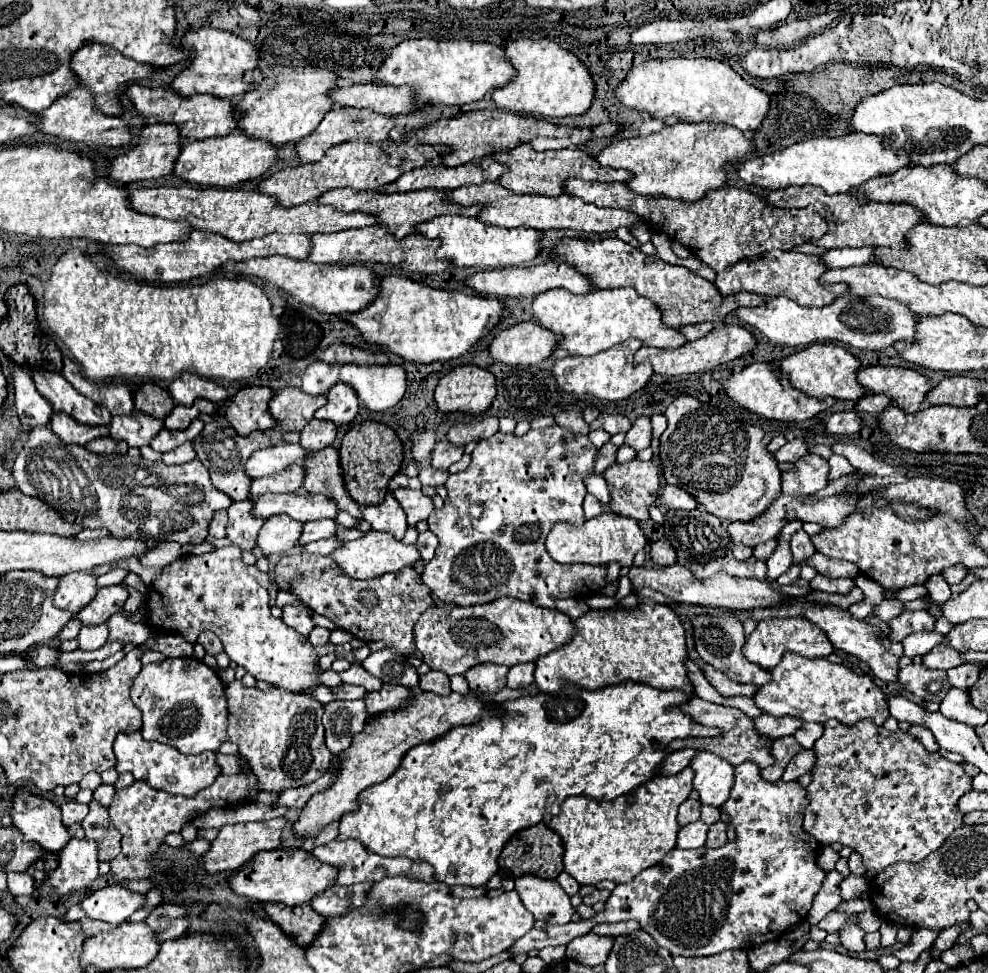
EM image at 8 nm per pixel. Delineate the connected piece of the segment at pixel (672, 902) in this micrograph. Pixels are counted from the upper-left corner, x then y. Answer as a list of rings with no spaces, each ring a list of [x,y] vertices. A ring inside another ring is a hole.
[[[745,762],[737,766],[731,798],[723,806],[735,829],[736,839],[733,842],[723,844],[721,848],[673,848],[659,864],[641,872],[633,882],[617,884],[609,900],[605,902],[605,910],[597,912],[591,920],[569,922],[563,926],[547,924],[541,930],[533,928],[511,946],[513,954],[567,944],[569,940],[591,932],[591,928],[595,928],[597,924],[621,920],[637,920],[641,928],[645,928],[645,932],[649,932],[661,948],[667,948],[671,952],[671,956],[711,956],[729,948],[745,950],[765,944],[769,940],[777,940],[791,926],[807,918],[813,898],[817,896],[825,880],[825,872],[815,862],[821,844],[803,830],[805,804],[807,792],[803,786],[799,786],[799,782],[779,780],[777,784],[769,784],[759,776],[759,768],[755,764]]]

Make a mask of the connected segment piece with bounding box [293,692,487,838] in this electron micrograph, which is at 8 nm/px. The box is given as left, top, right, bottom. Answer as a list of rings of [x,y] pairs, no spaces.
[[[433,692],[415,694],[409,704],[401,710],[385,712],[383,716],[373,718],[369,724],[365,724],[365,730],[353,738],[353,744],[339,754],[341,766],[337,772],[337,780],[329,790],[323,790],[321,794],[315,794],[303,808],[297,824],[293,826],[295,832],[299,832],[303,838],[317,836],[321,828],[333,820],[339,820],[349,810],[357,810],[359,794],[383,780],[387,780],[397,768],[399,760],[417,744],[431,742],[433,738],[443,736],[453,726],[473,724],[483,714],[483,708],[487,704],[477,700],[473,694],[461,696],[457,692],[451,692],[449,696],[437,696]]]

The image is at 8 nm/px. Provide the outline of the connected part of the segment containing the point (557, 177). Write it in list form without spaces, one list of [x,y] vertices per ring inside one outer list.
[[[521,144],[513,152],[501,156],[501,162],[509,166],[509,172],[501,176],[501,184],[515,194],[561,196],[563,194],[563,182],[567,178],[581,178],[581,180],[593,180],[593,182],[629,182],[633,178],[633,174],[627,170],[603,168],[595,156],[591,156],[579,148],[537,152],[531,148],[531,144]]]

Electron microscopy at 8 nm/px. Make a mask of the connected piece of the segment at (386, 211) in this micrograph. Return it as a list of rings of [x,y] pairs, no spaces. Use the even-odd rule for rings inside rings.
[[[351,188],[345,190],[329,190],[323,196],[319,196],[321,204],[331,204],[335,208],[341,208],[345,212],[353,212],[353,210],[361,210],[361,212],[369,212],[377,216],[377,222],[387,226],[391,230],[391,234],[395,238],[405,238],[409,234],[413,234],[413,228],[425,220],[437,218],[437,216],[445,216],[445,214],[461,214],[461,216],[479,216],[481,212],[481,204],[475,206],[459,206],[455,202],[449,202],[445,192],[441,190],[415,190],[415,192],[393,192],[393,194],[385,194],[385,192],[373,192],[373,190],[361,190],[361,192],[353,192]]]

